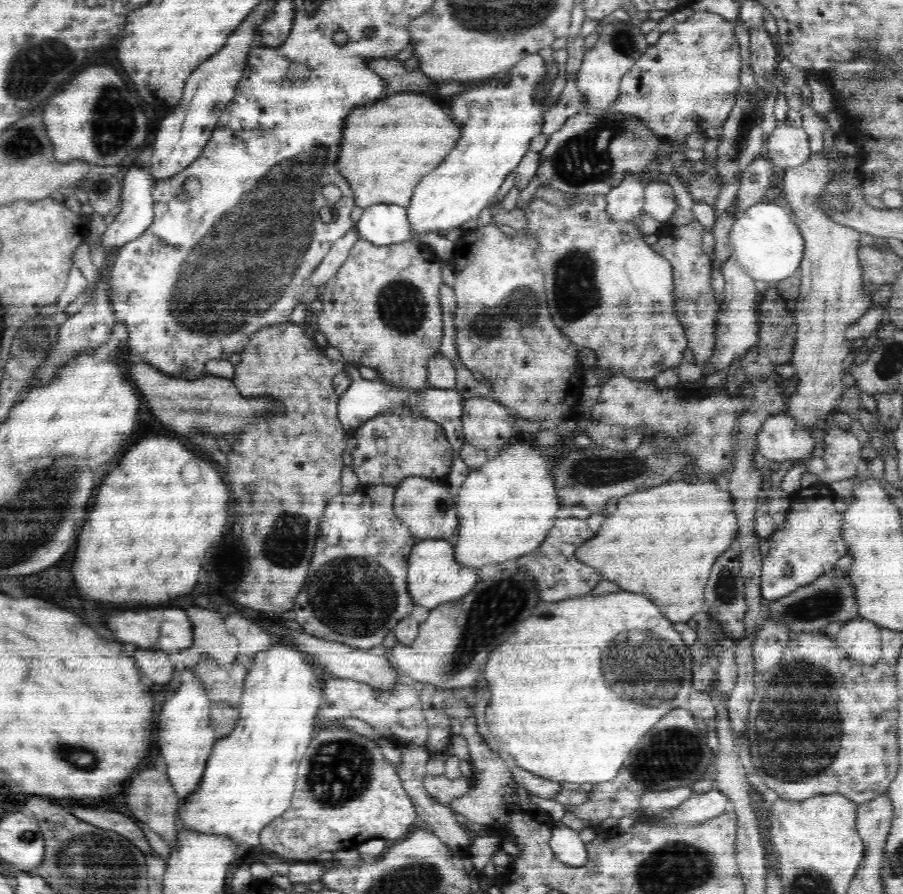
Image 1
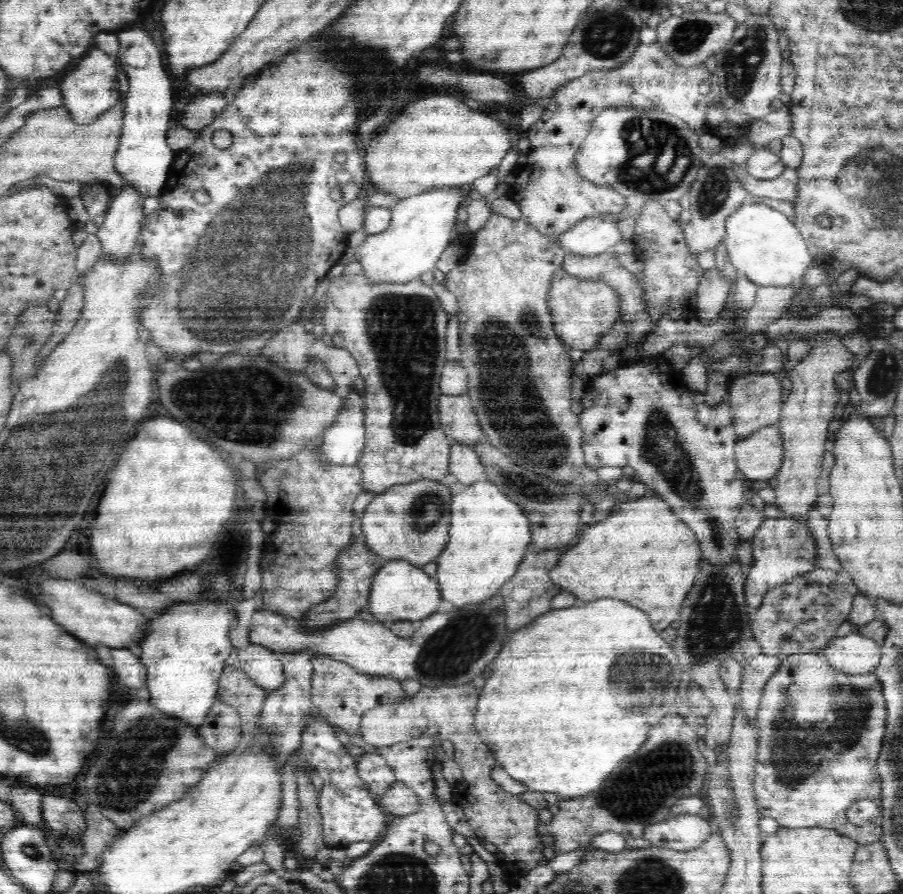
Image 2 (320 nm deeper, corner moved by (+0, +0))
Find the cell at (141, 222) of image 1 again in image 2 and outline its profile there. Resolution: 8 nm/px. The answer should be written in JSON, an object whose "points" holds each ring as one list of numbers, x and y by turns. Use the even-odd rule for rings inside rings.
{"points":[[140,22,126,24,122,32,117,32,120,48,115,55,120,68,126,74,128,81,125,93,125,112,122,124,122,134,114,167,122,175,125,184,132,183,140,194,146,197,160,195,176,152,166,143,166,134,172,124,172,106,174,106,174,92,172,92,173,78,162,60,162,50,152,40,152,36,144,30]]}

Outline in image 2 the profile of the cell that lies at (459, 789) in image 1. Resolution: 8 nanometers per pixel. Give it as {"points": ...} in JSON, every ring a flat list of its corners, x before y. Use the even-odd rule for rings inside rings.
{"points":[[394,781,394,784,391,784,387,791,376,796,376,799,383,811,393,818,403,818,412,814,420,804,412,789,398,781]]}

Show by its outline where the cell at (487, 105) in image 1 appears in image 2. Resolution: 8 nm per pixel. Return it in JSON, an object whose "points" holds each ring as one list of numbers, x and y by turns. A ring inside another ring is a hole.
{"points":[[442,186,426,190,418,196,410,196,400,199,391,209,391,223,384,232,367,235,366,240,356,250,356,261,360,263,364,276,369,282,382,284,382,282,395,282,395,284,406,284,420,278,424,272,430,272,436,268,436,262,440,260,441,254,451,242,456,224,456,211,465,206,469,201,469,187,464,186]]}

